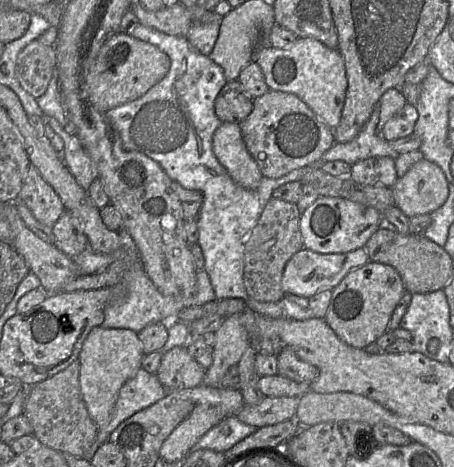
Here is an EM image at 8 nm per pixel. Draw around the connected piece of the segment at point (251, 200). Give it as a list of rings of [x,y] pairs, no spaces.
[[[140,23],[131,31],[130,36],[150,43],[166,53],[171,60],[170,69],[166,76],[150,88],[144,95],[133,101],[109,109],[104,113],[114,130],[120,136],[125,150],[136,151],[146,155],[157,162],[172,181],[178,182],[185,189],[196,190],[202,193],[202,206],[196,218],[199,231],[197,243],[202,249],[205,258],[205,271],[209,276],[216,298],[236,298],[243,300],[250,310],[267,318],[287,318],[294,320],[307,320],[313,318],[313,313],[308,309],[309,298],[294,294],[286,294],[277,302],[259,302],[248,295],[243,279],[246,244],[253,229],[257,225],[266,204],[273,198],[273,191],[286,183],[300,182],[305,173],[311,168],[321,168],[324,163],[334,160],[342,160],[354,165],[360,160],[371,157],[388,156],[395,160],[398,158],[399,153],[393,149],[388,140],[376,131],[380,119],[380,112],[378,112],[380,100],[375,106],[367,123],[353,140],[345,143],[335,142],[333,146],[323,154],[320,161],[314,165],[293,170],[278,179],[262,177],[262,180],[256,189],[246,189],[233,181],[213,152],[213,135],[222,124],[215,114],[214,103],[219,92],[228,82],[225,78],[223,69],[211,60],[209,55],[204,55],[193,49],[185,37],[168,35]]]

